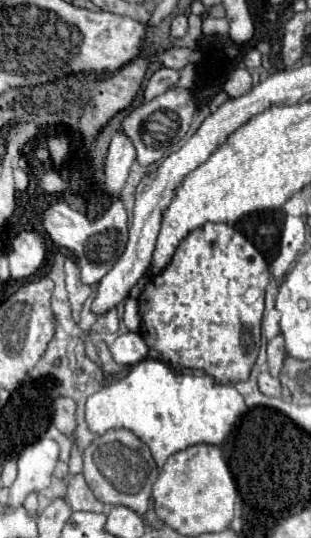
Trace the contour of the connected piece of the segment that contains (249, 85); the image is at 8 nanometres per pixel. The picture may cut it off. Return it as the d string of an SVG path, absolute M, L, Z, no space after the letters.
M235 69L223 85L223 91L227 91L229 97L241 97L251 89L253 89L253 81L247 69Z

